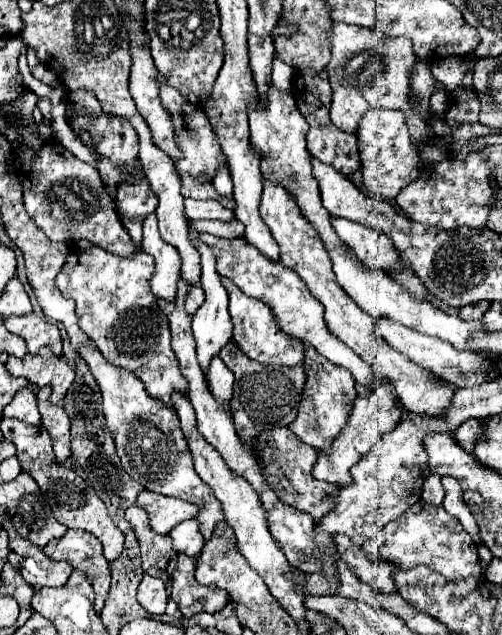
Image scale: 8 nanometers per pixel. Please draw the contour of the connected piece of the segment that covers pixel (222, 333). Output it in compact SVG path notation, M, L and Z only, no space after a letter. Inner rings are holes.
M190 227L190 241L194 243L194 247L202 255L200 283L202 283L202 289L206 291L206 299L204 299L202 307L192 315L192 331L194 331L194 339L198 343L198 361L202 363L202 369L206 373L208 365L210 365L210 359L214 355L218 355L218 351L232 339L232 321L230 321L230 315L228 315L228 293L226 293L224 285L220 283L220 275L216 271L216 257L210 251L210 245L200 241L200 235L202 235L202 231L196 231L194 227Z

